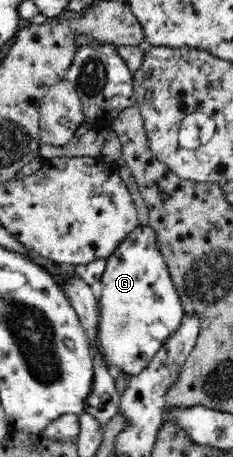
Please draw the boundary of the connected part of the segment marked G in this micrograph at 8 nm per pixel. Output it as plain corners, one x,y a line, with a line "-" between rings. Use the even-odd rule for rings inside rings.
139,225
131,230
130,234
122,240
122,244
114,250
114,254
110,254
107,258
107,264
105,266
105,271
101,278
101,299
98,301
98,309
100,309
100,320
98,320
98,347
100,347
100,353
102,353
103,358
109,364
109,371
112,367
119,369
119,374
124,373
127,379
132,378
140,372
144,372
148,368
148,364
152,361
154,355
160,350
164,345
166,340
170,338
175,330
178,330
182,319
184,318
184,307
182,307
182,301
180,300
180,295
178,291
174,288
174,281
171,279
171,274
168,270
168,265
166,264
164,255
158,249
156,233
150,225

